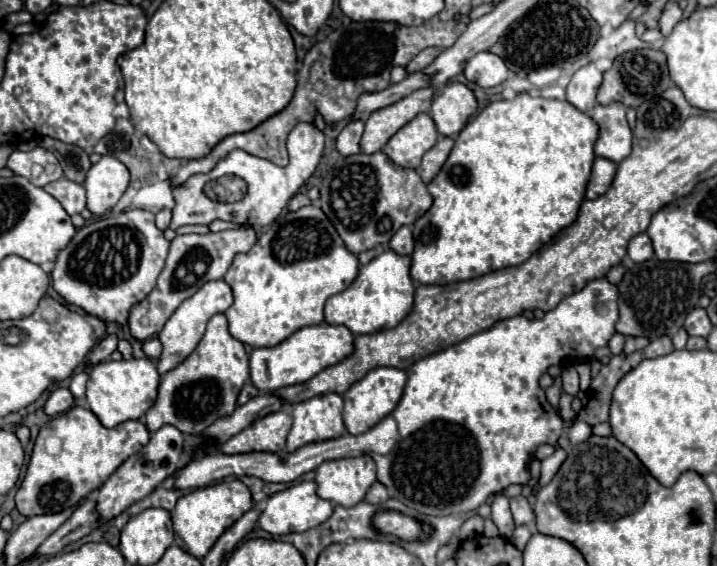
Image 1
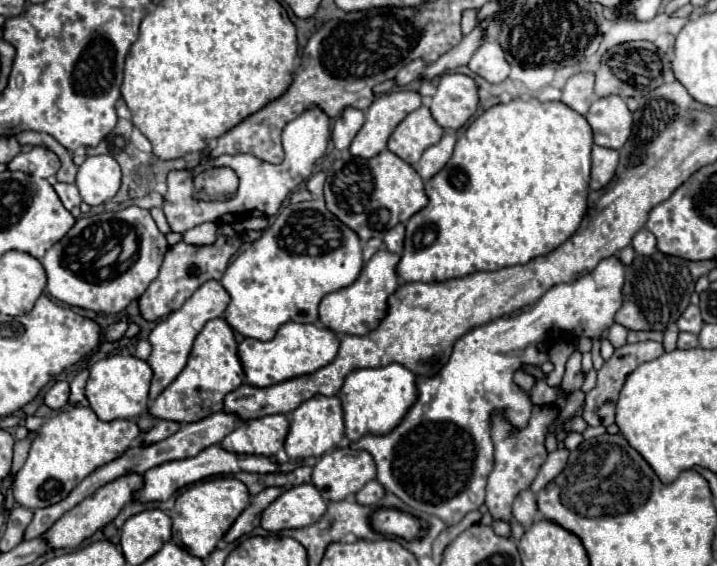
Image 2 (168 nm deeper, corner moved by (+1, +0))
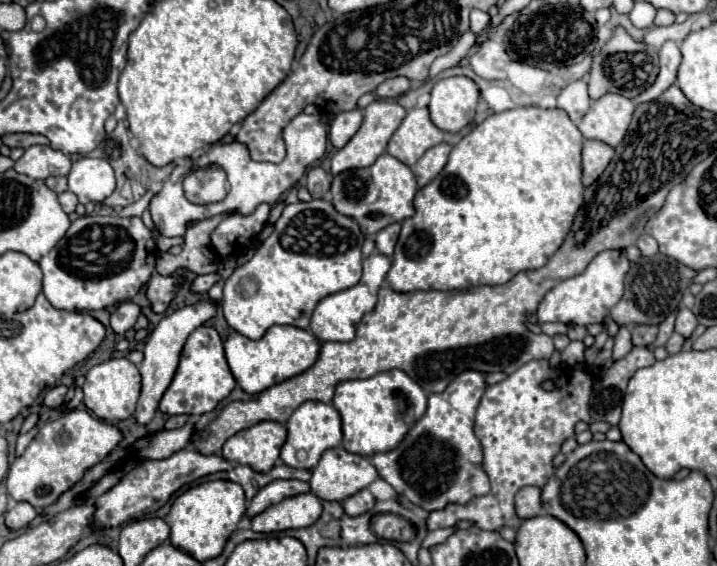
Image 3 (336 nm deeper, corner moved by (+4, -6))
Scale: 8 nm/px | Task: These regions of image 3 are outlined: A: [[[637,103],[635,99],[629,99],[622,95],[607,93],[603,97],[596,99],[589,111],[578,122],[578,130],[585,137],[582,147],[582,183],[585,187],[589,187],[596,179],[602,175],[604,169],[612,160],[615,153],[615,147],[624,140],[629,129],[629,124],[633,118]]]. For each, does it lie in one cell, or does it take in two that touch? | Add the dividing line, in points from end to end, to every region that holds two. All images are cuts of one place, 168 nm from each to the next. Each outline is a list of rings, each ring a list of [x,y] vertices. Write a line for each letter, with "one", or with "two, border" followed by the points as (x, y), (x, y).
A: two, border (585, 139), (596, 138), (614, 148)

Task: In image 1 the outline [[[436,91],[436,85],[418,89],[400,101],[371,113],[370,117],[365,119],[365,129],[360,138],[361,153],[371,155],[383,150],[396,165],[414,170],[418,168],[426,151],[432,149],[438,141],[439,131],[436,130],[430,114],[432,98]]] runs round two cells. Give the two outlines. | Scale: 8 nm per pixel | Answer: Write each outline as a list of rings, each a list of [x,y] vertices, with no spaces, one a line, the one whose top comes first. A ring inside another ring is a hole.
[[[436,85],[418,89],[400,101],[371,113],[370,117],[365,119],[365,129],[360,138],[361,153],[371,155],[383,150],[388,140],[418,113],[430,113],[432,98],[436,91]]]
[[[429,112],[418,113],[388,140],[383,152],[396,165],[415,170],[426,151],[438,141],[438,132]]]

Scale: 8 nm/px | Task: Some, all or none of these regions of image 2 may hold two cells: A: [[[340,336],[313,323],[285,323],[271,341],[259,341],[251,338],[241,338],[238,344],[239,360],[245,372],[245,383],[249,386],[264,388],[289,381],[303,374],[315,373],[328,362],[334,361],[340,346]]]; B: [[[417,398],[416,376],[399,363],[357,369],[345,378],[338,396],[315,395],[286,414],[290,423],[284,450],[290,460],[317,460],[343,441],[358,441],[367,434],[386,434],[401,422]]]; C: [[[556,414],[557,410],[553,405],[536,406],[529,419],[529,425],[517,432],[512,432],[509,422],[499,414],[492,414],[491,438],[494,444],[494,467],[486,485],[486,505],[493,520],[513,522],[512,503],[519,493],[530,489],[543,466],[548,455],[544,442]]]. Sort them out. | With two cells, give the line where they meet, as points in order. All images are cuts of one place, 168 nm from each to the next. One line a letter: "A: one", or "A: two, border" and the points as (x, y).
A: one
B: two, border (338, 395), (343, 414), (343, 437), (345, 440)
C: one

